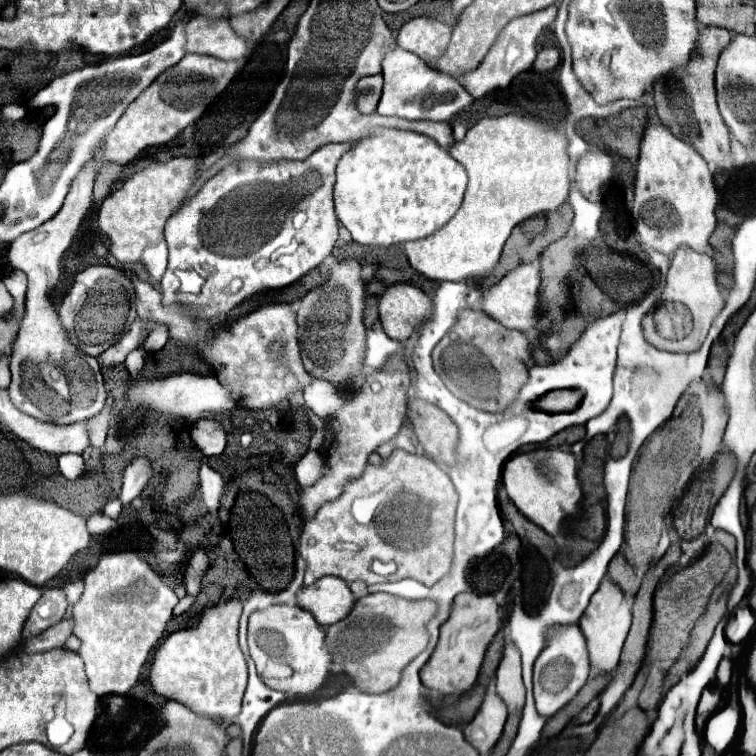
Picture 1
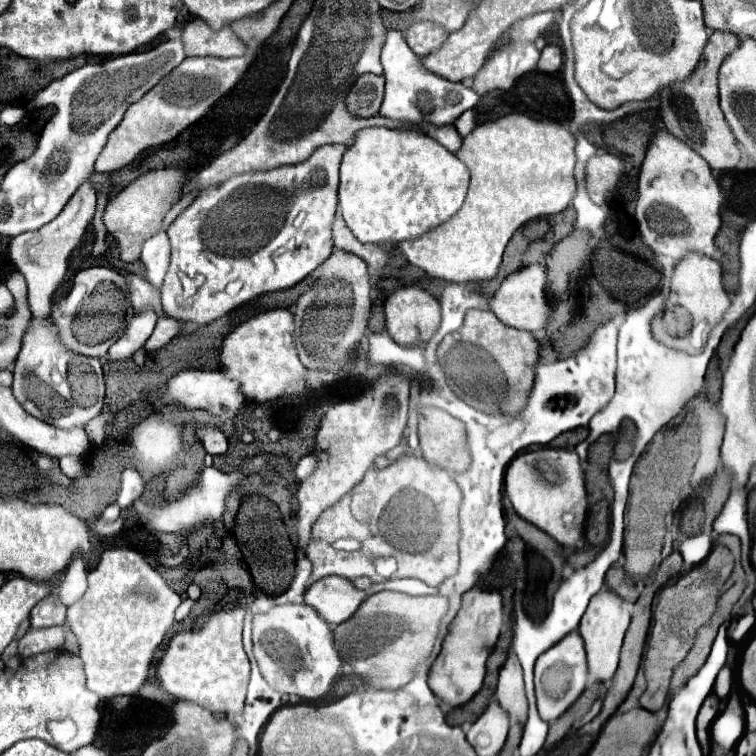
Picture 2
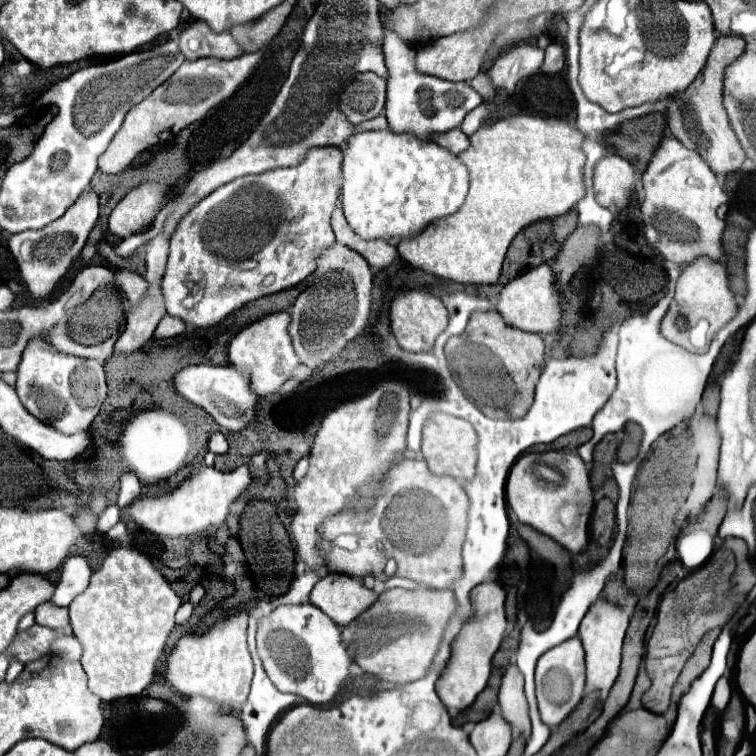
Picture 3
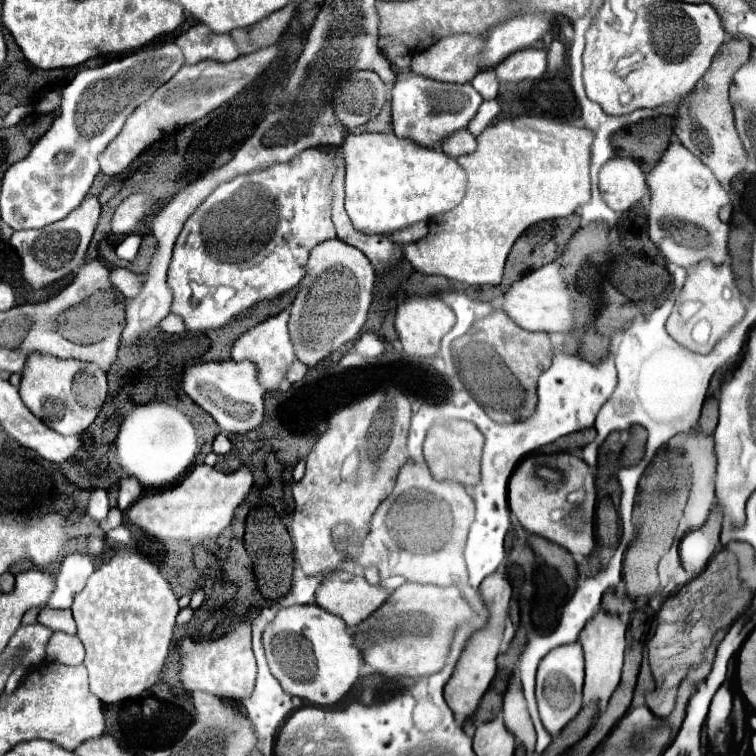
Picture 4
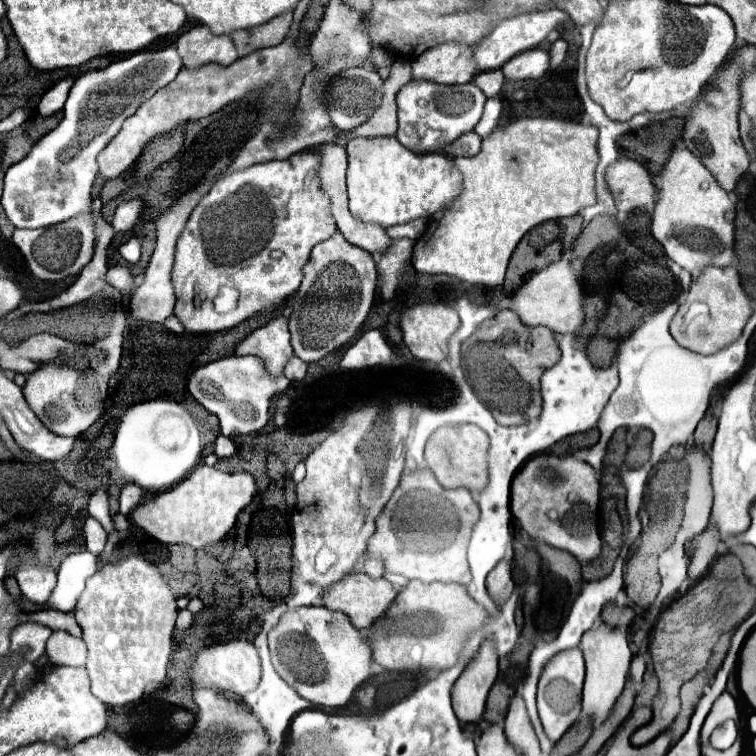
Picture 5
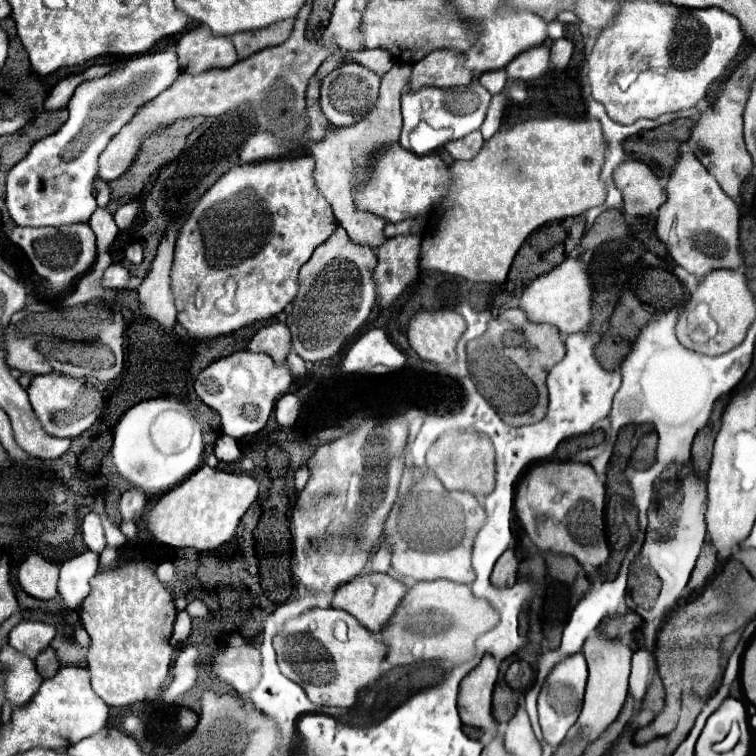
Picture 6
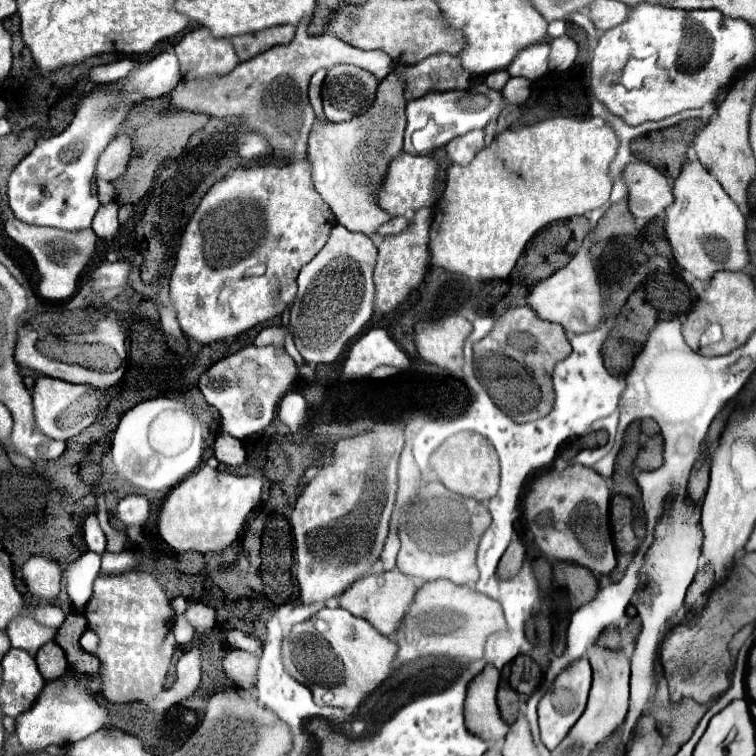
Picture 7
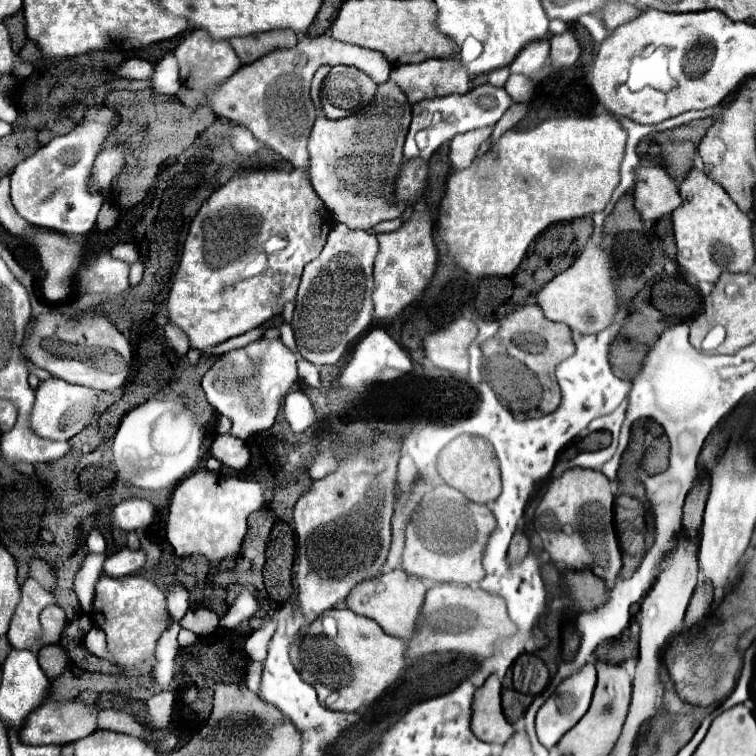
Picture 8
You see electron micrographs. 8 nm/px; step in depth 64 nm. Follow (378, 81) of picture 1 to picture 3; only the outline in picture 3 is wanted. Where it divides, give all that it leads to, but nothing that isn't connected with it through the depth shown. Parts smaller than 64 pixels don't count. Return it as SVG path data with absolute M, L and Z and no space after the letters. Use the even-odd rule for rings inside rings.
M358 74L342 92L340 108L352 124L372 120L382 114L386 100L386 80L378 74Z

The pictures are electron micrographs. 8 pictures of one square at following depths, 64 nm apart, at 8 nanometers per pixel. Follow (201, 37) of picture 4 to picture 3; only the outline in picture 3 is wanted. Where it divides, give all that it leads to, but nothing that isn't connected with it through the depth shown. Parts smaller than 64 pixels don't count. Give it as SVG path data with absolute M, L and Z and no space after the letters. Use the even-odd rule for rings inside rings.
M202 20L192 22L180 34L180 48L188 60L206 58L206 56L230 60L244 54L244 50L240 50L240 44L234 40L234 36L228 30L212 32L208 24L204 24Z

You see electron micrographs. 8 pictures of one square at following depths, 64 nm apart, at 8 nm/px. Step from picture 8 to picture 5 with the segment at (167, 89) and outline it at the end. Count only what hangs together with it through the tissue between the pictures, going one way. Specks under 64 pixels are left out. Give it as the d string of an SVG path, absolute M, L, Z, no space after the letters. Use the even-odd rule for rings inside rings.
M168 46L164 50L142 50L130 54L122 60L112 62L104 70L90 70L78 76L70 88L68 100L64 104L64 118L58 122L58 126L50 130L46 136L42 136L24 160L8 168L4 176L4 192L2 192L2 206L6 218L16 228L44 228L44 226L60 224L80 212L86 212L92 202L90 192L92 192L94 178L98 174L96 156L120 132L124 120L132 116L140 108L140 104L144 104L156 90L170 84L180 72L180 68L182 68L182 60L178 56L176 46Z

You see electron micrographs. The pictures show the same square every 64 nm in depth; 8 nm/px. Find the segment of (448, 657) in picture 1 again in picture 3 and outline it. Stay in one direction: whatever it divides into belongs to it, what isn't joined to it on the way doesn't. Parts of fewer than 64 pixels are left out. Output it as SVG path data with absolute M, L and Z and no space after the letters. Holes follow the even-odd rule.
M496 582L478 584L470 592L472 616L462 624L460 634L450 644L450 658L436 682L436 694L440 696L442 704L454 716L476 700L476 696L484 690L484 686L490 678L490 660L496 654L496 650L504 638L504 630L506 630L504 600L506 600L506 594L500 588L500 584L496 584Z

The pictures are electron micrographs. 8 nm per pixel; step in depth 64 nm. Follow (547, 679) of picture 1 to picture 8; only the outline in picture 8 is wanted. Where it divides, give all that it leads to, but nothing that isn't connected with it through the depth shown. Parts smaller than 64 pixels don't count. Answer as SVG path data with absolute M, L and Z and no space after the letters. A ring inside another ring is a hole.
M592 660L586 662L578 672L574 672L572 676L568 676L566 680L558 684L556 692L540 706L538 716L536 716L536 732L538 732L538 740L542 746L554 748L560 742L560 738L586 714L594 686L596 686L596 668Z

